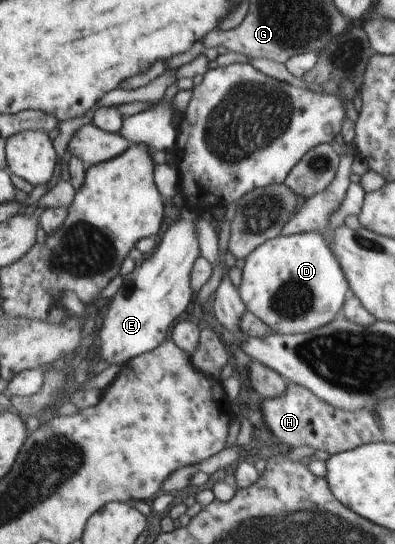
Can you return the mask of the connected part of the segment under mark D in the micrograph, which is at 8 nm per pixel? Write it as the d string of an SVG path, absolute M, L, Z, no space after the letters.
M328 232L278 235L249 253L242 267L241 282L237 287L245 311L258 317L274 334L305 334L329 324L340 313L347 298L347 291L350 290L339 261L329 247L329 239Z

